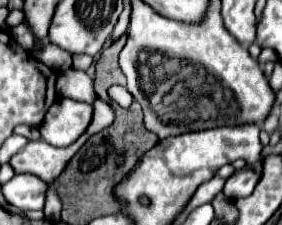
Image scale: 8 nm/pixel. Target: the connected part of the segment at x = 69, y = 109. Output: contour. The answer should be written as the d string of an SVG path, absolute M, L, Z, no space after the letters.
M58 99L46 113L40 135L54 147L68 147L88 129L90 121L92 105L74 99Z

